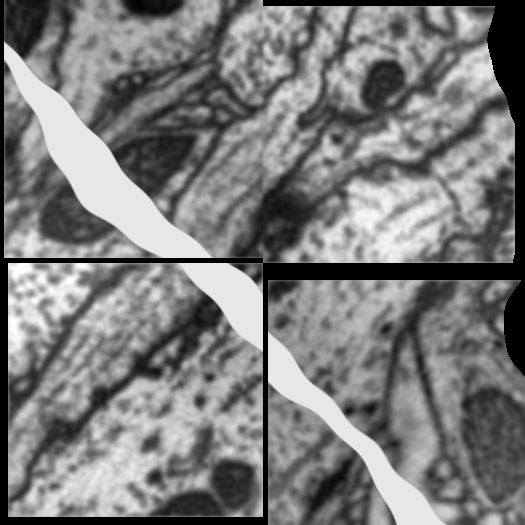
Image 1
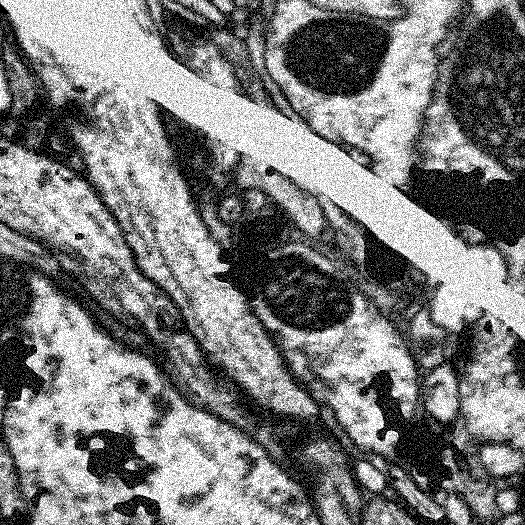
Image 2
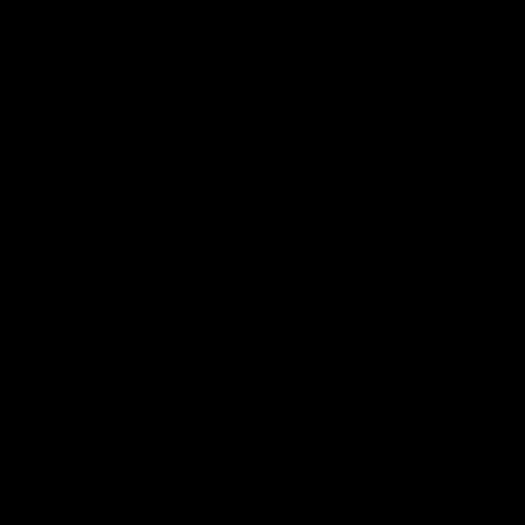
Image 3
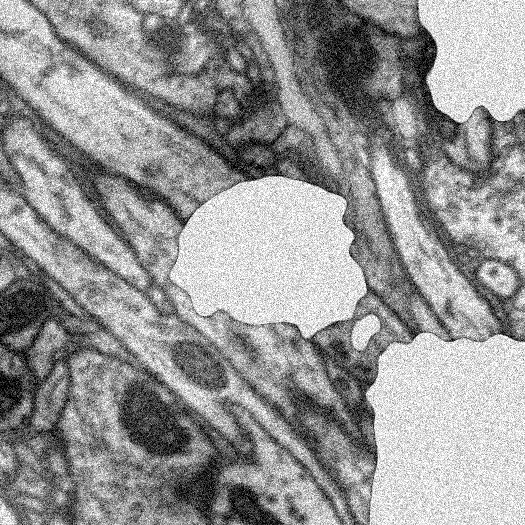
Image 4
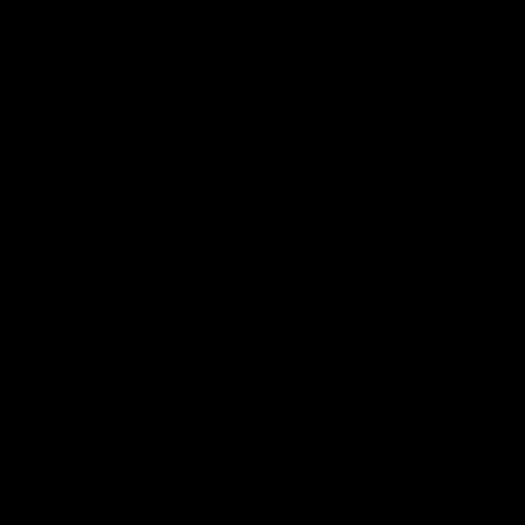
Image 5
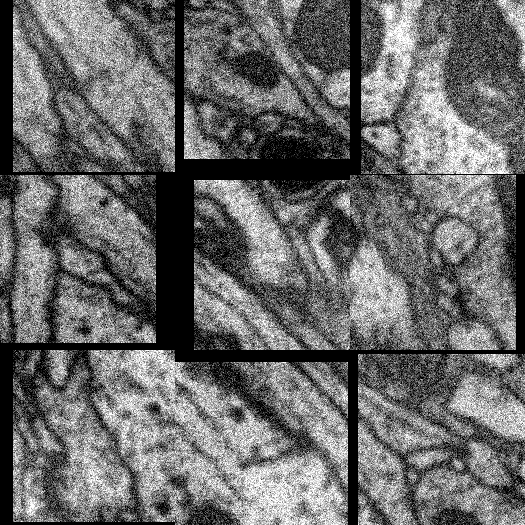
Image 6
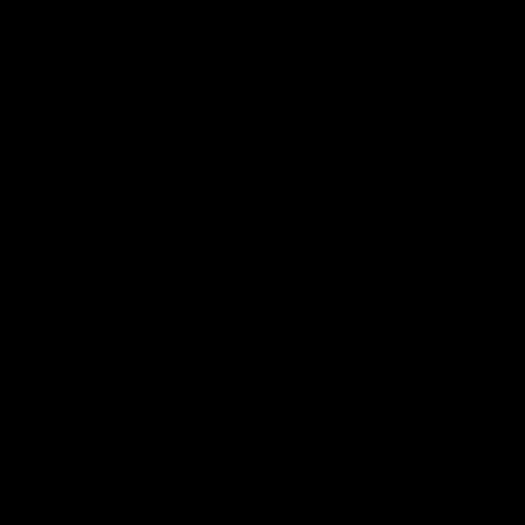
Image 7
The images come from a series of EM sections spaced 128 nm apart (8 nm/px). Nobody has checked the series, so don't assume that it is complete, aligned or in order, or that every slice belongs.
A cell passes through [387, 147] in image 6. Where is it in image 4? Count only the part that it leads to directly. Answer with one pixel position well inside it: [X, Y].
[413, 158]

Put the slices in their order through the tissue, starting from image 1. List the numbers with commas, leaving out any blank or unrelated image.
1, 2, 6, 4

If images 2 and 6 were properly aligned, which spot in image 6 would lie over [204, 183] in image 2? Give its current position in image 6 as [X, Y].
[224, 116]

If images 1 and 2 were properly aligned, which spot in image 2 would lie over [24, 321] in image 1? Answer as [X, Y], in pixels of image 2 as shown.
[366, 407]

